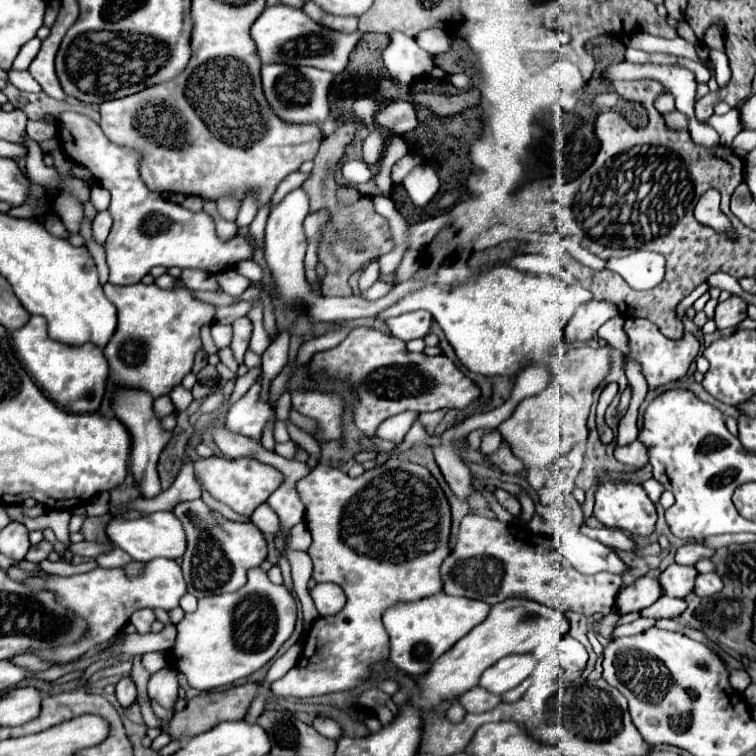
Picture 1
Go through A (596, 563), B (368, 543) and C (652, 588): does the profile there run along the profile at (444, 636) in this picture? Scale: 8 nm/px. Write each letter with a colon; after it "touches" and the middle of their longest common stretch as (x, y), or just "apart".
A: apart
B: touches (395, 603)
C: apart

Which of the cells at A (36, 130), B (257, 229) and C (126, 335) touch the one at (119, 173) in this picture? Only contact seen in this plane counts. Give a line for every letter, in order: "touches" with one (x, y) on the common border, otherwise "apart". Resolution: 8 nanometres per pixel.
A: touches (56, 129)
B: touches (251, 242)
C: touches (124, 284)

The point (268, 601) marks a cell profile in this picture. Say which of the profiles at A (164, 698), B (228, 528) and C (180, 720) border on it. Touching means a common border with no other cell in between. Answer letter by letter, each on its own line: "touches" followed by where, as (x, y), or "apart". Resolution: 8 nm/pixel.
A: touches (175, 668)
B: touches (231, 591)
C: touches (212, 690)

